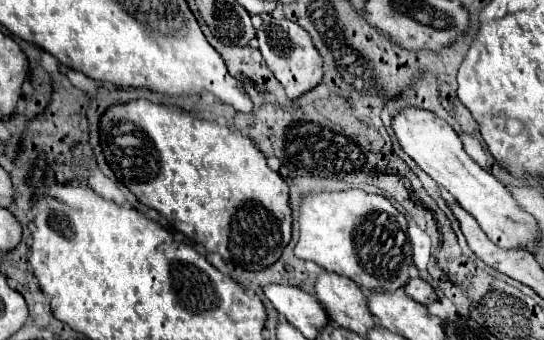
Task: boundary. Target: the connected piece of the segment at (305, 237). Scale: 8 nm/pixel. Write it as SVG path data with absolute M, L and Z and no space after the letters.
M343 190L343 192L321 192L301 200L301 238L295 246L295 256L301 260L311 260L335 272L339 276L351 278L357 286L381 292L397 292L409 280L409 266L413 264L413 250L407 236L405 216L383 196L367 194L363 190Z

